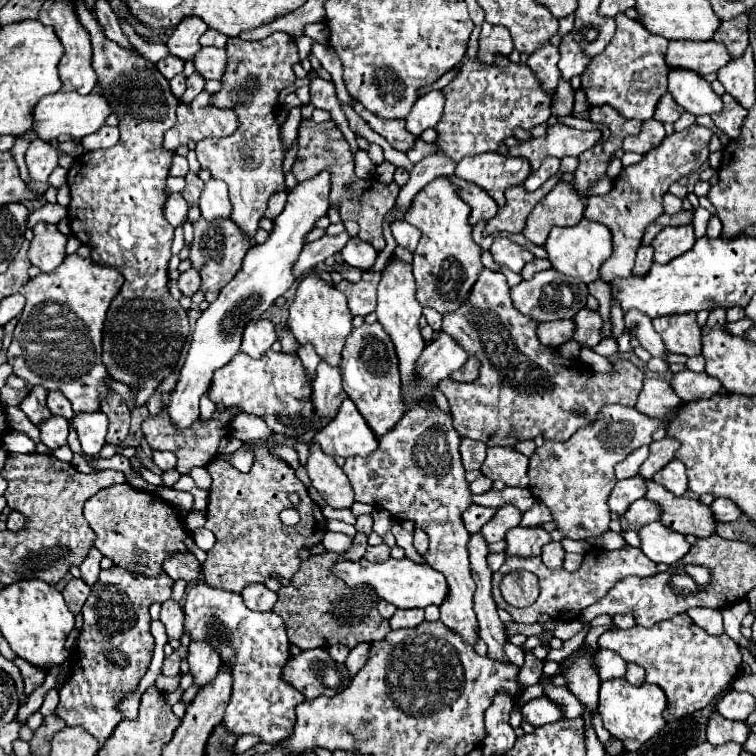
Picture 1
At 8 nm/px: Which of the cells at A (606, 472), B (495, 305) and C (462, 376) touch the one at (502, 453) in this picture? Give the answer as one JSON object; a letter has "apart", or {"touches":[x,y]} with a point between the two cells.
{"A":{"touches":[526,473]},"B":{"touches":[500,446]},"C":"apart"}

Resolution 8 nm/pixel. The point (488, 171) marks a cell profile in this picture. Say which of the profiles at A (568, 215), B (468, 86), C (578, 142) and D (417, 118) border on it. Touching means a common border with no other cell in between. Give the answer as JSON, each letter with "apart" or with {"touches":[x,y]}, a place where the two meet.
{"A":"apart","B":{"touches":[476,154]},"C":{"touches":[527,161]},"D":"apart"}

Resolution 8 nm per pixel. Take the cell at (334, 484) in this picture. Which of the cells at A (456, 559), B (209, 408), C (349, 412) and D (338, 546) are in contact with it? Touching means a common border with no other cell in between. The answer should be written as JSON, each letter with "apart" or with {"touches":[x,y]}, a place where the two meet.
{"A":{"touches":[349,482]},"B":"apart","C":{"touches":[321,449]},"D":"apart"}

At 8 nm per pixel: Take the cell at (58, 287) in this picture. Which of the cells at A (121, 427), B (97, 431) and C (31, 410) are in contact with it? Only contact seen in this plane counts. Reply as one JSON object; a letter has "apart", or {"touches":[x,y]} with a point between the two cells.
{"A":{"touches":[103,397]},"B":{"touches":[87,411]},"C":{"touches":[41,386]}}

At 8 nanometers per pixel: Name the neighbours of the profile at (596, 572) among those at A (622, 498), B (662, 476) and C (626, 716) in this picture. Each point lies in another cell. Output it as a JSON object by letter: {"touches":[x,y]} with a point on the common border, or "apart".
{"A":"apart","B":"apart","C":"apart"}

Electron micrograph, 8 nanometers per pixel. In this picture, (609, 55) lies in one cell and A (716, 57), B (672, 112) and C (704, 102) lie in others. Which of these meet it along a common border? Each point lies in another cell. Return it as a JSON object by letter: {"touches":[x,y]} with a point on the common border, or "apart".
{"A":{"touches":[664,56]},"B":{"touches":[657,103]},"C":{"touches":[667,80]}}

